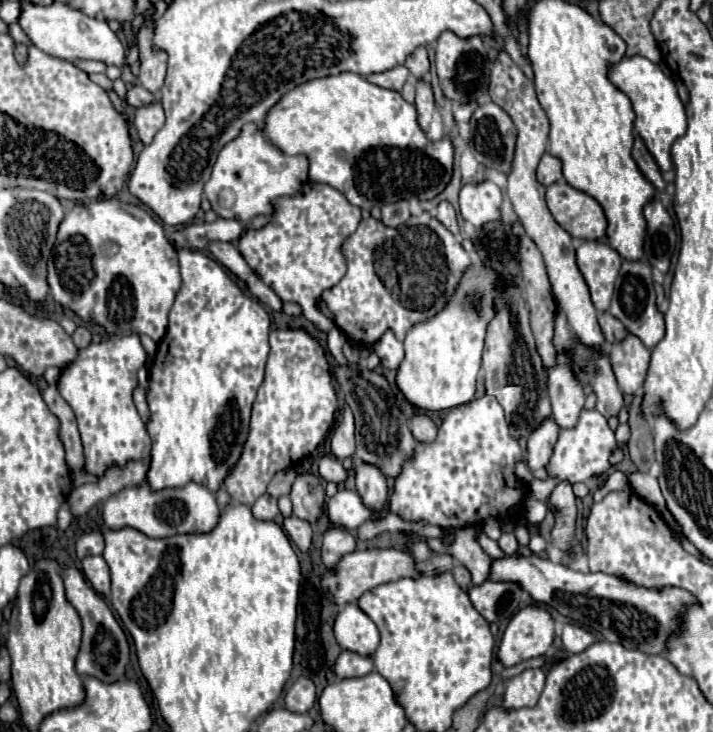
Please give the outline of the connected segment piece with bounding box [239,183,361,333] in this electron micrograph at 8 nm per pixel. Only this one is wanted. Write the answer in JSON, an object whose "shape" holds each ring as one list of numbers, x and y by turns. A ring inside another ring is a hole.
{"shape":[[305,183,295,197,281,197,275,201,275,213,263,229,247,229,241,235,239,251,247,265,261,275,265,285,285,303,299,303,307,321,319,331,329,333,335,325,327,315,317,311,317,301,325,289,333,287,343,277,347,265,341,255,341,245,357,229,359,221,361,209,351,205,343,193,325,183]]}

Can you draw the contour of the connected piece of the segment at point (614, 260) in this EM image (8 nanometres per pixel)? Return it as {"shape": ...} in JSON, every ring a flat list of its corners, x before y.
{"shape":[[583,241,577,247,577,265,589,285,593,305,599,313,609,309,621,261,621,255,613,247,599,241]]}

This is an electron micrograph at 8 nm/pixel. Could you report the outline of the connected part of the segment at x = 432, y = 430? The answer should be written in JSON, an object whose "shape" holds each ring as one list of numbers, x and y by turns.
{"shape":[[415,413,411,417,411,433,417,441,433,441,437,437,435,423,425,413]]}

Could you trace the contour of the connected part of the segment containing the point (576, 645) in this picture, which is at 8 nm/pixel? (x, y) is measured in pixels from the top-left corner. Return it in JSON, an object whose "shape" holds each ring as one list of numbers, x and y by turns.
{"shape":[[565,625,561,639,563,639,565,651,571,653,571,655,581,653,583,649,587,649,595,641,595,637,587,629,577,627,577,625]]}

